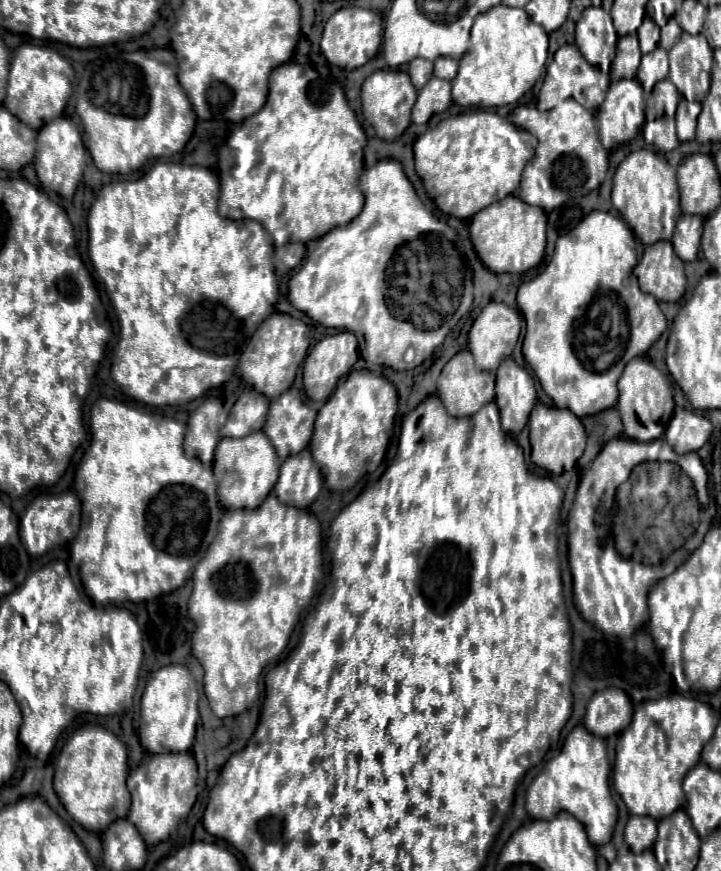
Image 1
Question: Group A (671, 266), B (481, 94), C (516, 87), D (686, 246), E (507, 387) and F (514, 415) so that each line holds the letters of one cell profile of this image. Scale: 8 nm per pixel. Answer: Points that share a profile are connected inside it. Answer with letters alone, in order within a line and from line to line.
A
B C
D
E F

